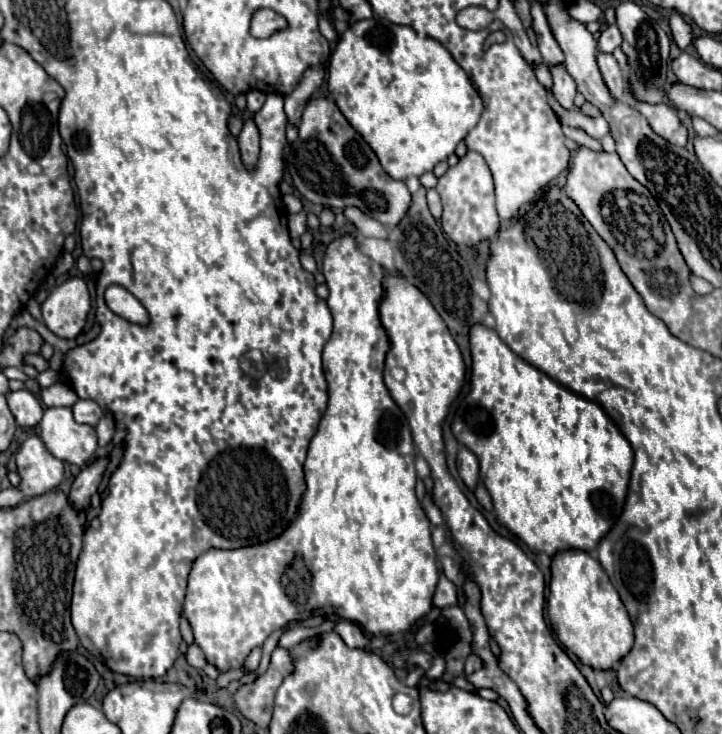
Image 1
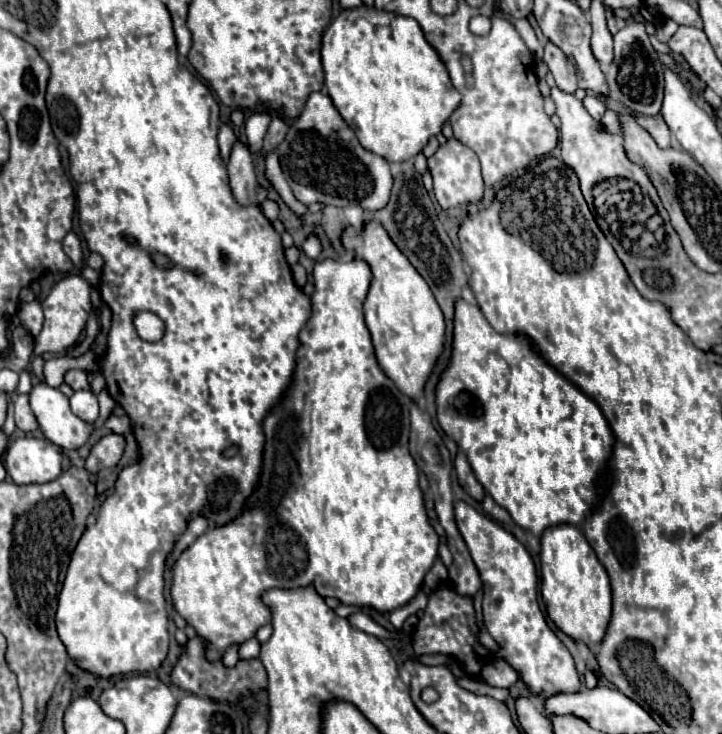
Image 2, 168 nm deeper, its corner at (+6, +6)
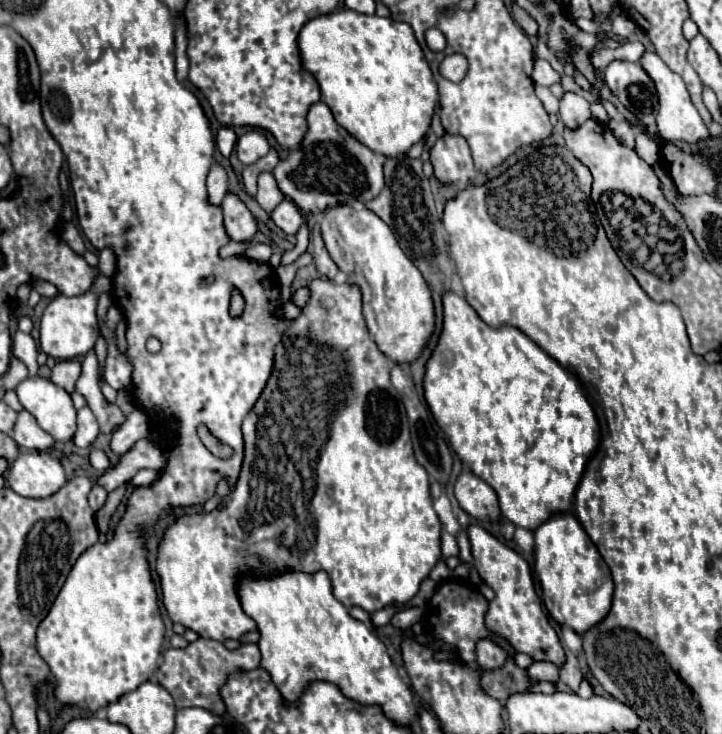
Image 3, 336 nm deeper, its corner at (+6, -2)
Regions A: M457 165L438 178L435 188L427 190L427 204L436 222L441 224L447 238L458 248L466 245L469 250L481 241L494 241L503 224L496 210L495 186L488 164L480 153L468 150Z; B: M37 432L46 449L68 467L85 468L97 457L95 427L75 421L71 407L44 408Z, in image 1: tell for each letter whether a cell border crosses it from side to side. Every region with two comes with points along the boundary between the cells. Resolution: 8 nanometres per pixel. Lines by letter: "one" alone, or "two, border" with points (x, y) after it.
A: two, border (435, 187), (442, 207), (439, 218), (440, 222)
B: one

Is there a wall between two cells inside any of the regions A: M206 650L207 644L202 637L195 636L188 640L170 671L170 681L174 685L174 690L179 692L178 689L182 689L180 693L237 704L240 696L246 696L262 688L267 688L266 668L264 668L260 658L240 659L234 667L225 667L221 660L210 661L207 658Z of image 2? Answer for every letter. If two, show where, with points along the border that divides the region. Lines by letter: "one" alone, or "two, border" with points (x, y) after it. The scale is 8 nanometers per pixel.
A: one

